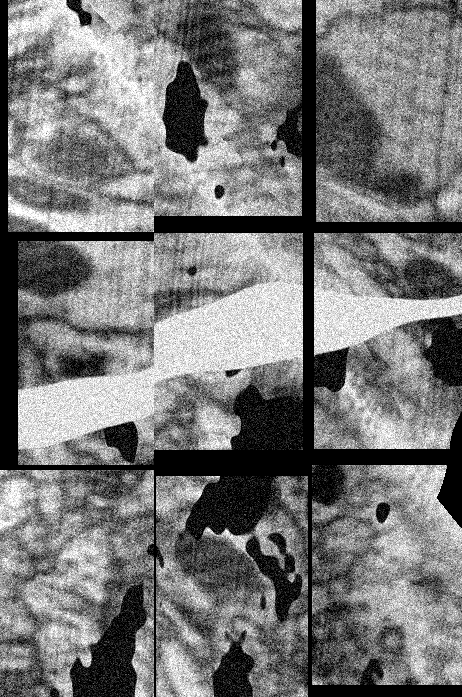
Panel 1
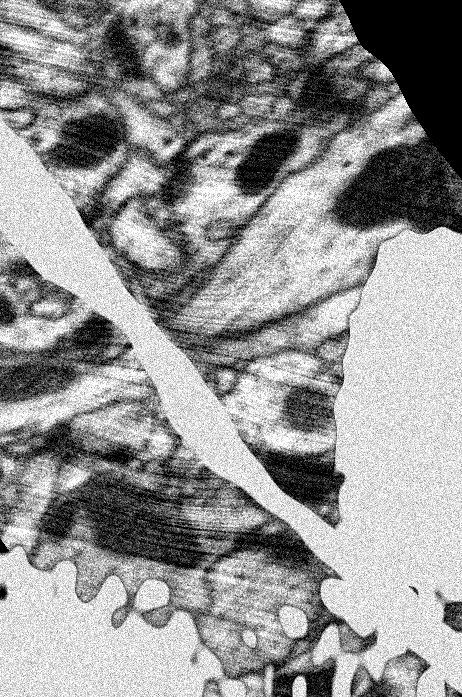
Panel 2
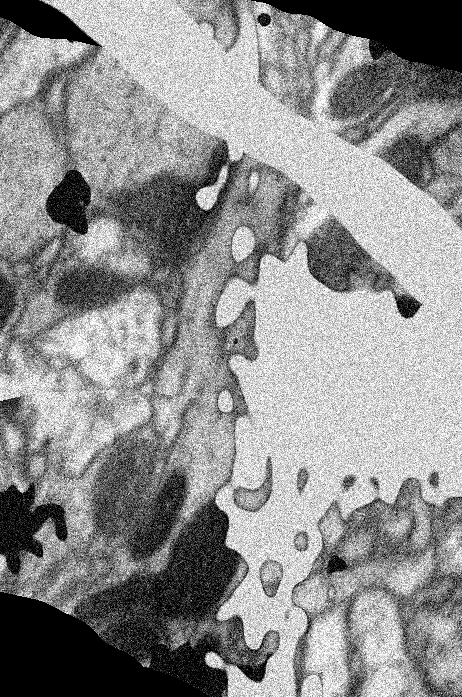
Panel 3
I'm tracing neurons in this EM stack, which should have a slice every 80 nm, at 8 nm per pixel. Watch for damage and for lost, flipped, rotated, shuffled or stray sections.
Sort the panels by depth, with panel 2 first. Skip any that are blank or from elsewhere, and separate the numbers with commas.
2, 1, 3

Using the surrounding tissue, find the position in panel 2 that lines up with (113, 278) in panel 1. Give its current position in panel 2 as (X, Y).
(303, 234)

